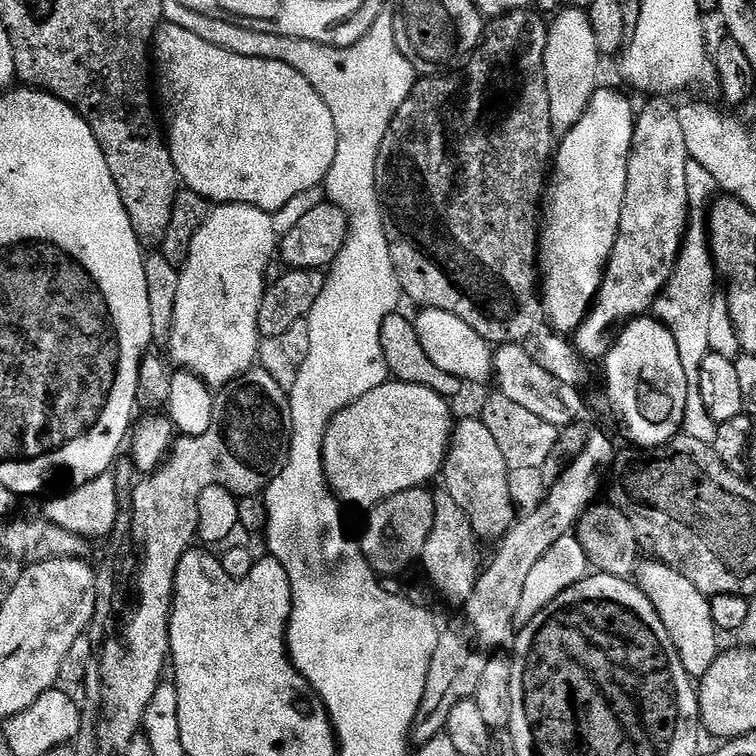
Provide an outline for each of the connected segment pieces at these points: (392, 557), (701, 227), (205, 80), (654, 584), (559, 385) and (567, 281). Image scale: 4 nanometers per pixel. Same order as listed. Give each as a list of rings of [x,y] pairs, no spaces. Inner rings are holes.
[[[427,487],[411,488],[402,494],[394,494],[367,513],[368,525],[364,528],[364,536],[359,537],[360,549],[368,559],[368,565],[381,577],[399,577],[415,560],[417,563],[423,557],[436,510],[435,495],[428,491]]]
[[[689,159],[686,166],[686,190],[688,191],[688,230],[684,233],[684,242],[680,248],[680,257],[676,260],[676,266],[672,271],[672,277],[668,280],[668,285],[660,293],[660,297],[656,299],[654,305],[655,319],[660,320],[668,329],[670,334],[674,334],[674,342],[678,342],[678,350],[682,354],[682,366],[686,370],[686,410],[684,411],[684,427],[683,435],[690,438],[698,438],[698,442],[706,442],[715,445],[718,438],[718,430],[720,425],[716,424],[714,419],[710,418],[707,413],[706,405],[702,400],[702,362],[704,357],[711,353],[709,323],[712,299],[718,293],[716,280],[718,281],[718,273],[716,271],[716,263],[712,261],[712,248],[708,244],[708,213],[710,205],[713,203],[714,195],[712,191],[717,191],[717,184],[710,176],[709,171],[705,167],[700,166],[698,162]]]
[[[164,22],[156,30],[154,76],[158,81],[159,103],[160,100],[164,103],[165,117],[163,116],[163,119],[166,121],[166,143],[172,155],[172,161],[177,174],[180,175],[183,187],[197,192],[200,195],[197,197],[208,202],[215,202],[217,205],[249,204],[260,208],[263,212],[273,214],[286,206],[296,195],[323,185],[336,157],[336,147],[338,146],[334,114],[330,114],[330,106],[326,106],[326,102],[318,94],[318,90],[314,90],[314,86],[310,86],[310,82],[306,82],[306,78],[302,78],[302,74],[298,70],[294,70],[294,66],[281,60],[242,58],[242,54],[230,54],[230,50],[222,50],[222,46],[214,46],[210,42],[206,42],[206,38],[198,38],[198,34],[190,34],[190,30],[182,30],[182,26]]]
[[[655,558],[645,559],[637,567],[634,583],[642,590],[642,594],[646,594],[646,598],[650,598],[654,610],[658,610],[658,618],[662,618],[662,626],[666,626],[678,650],[678,658],[682,658],[682,666],[688,671],[689,676],[704,676],[710,670],[710,666],[714,666],[718,655],[718,629],[714,626],[714,618],[710,614],[709,597],[702,595],[698,586],[690,582],[690,578],[678,574],[678,570]]]
[[[523,343],[501,344],[494,352],[494,384],[498,392],[518,403],[523,409],[530,410],[545,422],[550,422],[554,427],[563,430],[570,424],[575,424],[581,419],[584,412],[584,400],[581,389],[566,386],[566,382],[558,382],[554,374],[546,374],[534,358],[530,358],[527,347]]]
[[[597,87],[596,93],[592,96],[592,100],[588,103],[588,108],[584,112],[584,117],[569,131],[563,140],[561,146],[554,152],[554,171],[550,176],[550,191],[546,196],[546,207],[542,212],[542,231],[538,236],[538,272],[542,277],[542,312],[550,323],[551,331],[561,334],[575,333],[580,327],[581,322],[588,316],[588,312],[596,302],[596,296],[600,293],[600,284],[604,280],[604,270],[608,267],[608,260],[612,257],[614,250],[614,242],[616,235],[620,229],[620,219],[622,218],[622,202],[626,194],[626,178],[628,177],[628,159],[632,153],[632,135],[634,134],[634,126],[636,125],[636,116],[634,108],[632,112],[632,104],[624,96],[619,96],[612,88]]]

